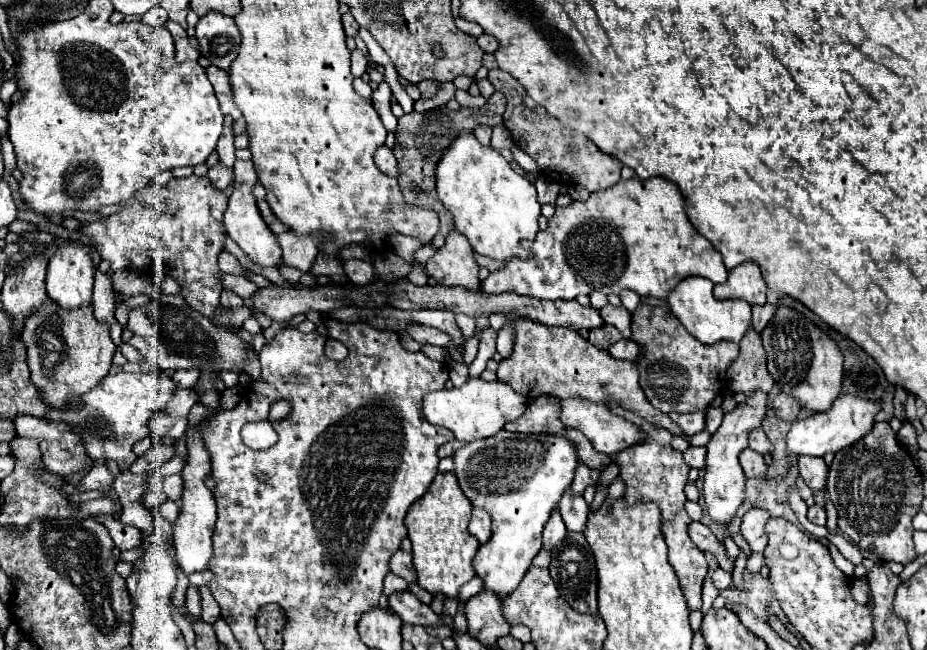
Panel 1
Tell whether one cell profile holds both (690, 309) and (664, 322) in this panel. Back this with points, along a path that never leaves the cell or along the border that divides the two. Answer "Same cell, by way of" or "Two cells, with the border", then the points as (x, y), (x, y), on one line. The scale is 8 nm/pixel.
Two cells, with the border (671, 312), (684, 325), (684, 328), (702, 344), (717, 344), (721, 341), (731, 341), (731, 343), (739, 344)

